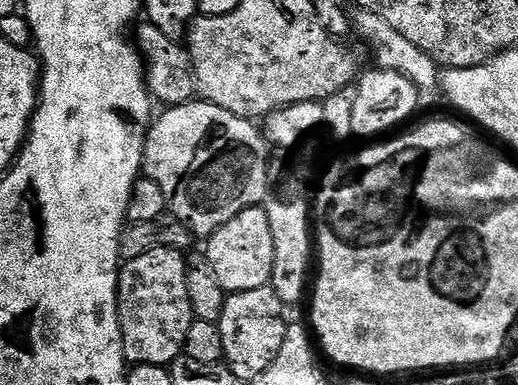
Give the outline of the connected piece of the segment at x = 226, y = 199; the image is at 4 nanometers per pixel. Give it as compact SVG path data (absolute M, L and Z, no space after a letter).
M203 101L183 103L177 107L168 107L161 111L164 112L161 113L160 120L158 120L158 115L158 118L148 129L148 139L144 142L144 165L142 171L147 178L158 181L158 186L161 187L162 193L166 193L168 211L175 219L182 221L182 225L189 227L193 236L200 237L201 235L201 237L207 237L213 235L219 227L226 225L226 221L230 221L230 217L238 217L238 213L242 213L242 209L259 207L267 200L270 194L270 154L268 155L270 147L262 134L261 128L253 120L243 119L226 109L218 109L218 105Z

